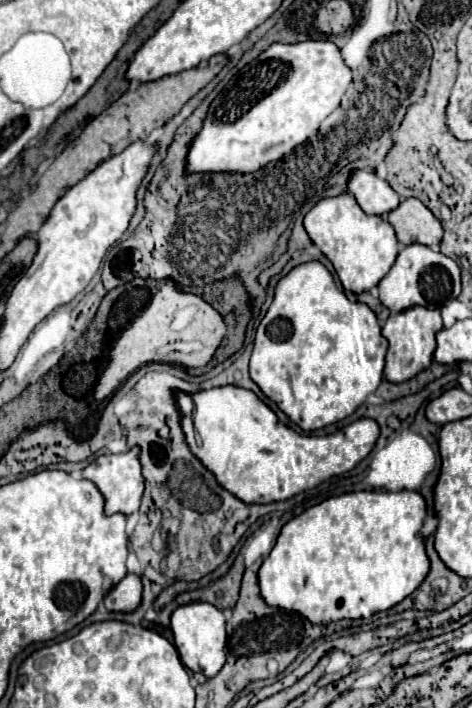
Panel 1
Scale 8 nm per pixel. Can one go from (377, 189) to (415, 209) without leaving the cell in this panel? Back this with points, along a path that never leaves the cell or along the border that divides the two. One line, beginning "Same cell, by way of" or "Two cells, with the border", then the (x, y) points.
Two cells, with the border (385, 216), (389, 215), (393, 210), (395, 210), (395, 208), (398, 208), (400, 201)

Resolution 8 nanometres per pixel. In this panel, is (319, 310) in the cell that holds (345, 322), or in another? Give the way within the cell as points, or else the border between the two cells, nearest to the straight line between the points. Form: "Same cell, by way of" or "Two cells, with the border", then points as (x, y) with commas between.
Same cell, by way of (337, 305)

